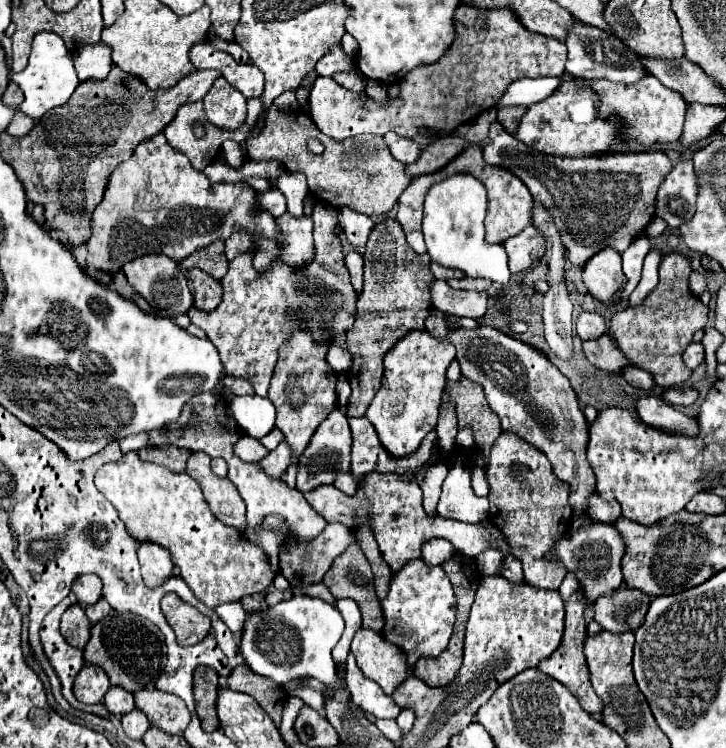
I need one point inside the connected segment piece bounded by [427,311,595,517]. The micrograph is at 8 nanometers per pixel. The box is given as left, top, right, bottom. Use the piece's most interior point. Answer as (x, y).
(533, 400)

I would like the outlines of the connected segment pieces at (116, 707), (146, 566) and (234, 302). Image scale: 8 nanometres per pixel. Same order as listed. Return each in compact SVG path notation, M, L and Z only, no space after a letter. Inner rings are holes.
M111 687L111 689L105 693L103 705L105 705L113 715L119 715L119 717L135 709L133 695L131 695L129 691L123 691L123 687Z
M141 543L137 549L143 581L147 587L159 587L173 577L173 563L169 551L155 543Z
M317 203L313 211L313 223L317 251L313 263L305 265L303 269L293 269L277 261L263 275L253 269L253 253L249 251L229 263L229 271L225 279L221 279L225 291L223 303L211 313L203 313L195 307L191 307L191 311L187 313L191 323L201 327L207 333L207 339L217 347L225 373L247 379L259 397L267 397L269 379L277 363L277 349L281 347L281 343L285 343L285 339L291 337L295 325L299 325L297 315L305 315L305 323L309 323L311 333L317 341L325 339L325 331L327 337L337 337L351 329L351 325L355 323L357 293L349 281L341 243L333 233L337 223L337 209L327 203ZM295 307L303 313L287 317L285 309Z

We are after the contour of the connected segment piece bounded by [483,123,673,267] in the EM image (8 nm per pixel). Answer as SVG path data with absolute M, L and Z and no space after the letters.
M499 123L491 125L491 145L483 149L489 165L505 167L515 173L553 215L561 241L571 255L571 263L585 267L591 255L611 247L623 253L655 217L655 195L659 183L671 171L671 161L661 151L625 153L603 157L553 157L535 153L525 143L511 137Z

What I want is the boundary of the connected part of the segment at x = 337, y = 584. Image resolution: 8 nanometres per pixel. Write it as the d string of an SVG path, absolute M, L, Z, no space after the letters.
M359 547L359 555L339 555L327 571L323 583L335 597L349 597L361 609L361 625L371 631L383 629L383 613L373 587L373 573L367 557Z

